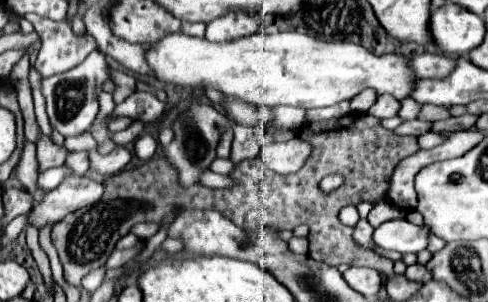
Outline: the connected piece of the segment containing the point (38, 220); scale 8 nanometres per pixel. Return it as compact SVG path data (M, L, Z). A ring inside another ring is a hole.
M71 176L57 188L47 192L27 214L27 224L41 230L47 224L57 224L73 210L97 202L103 196L103 184L89 176Z

